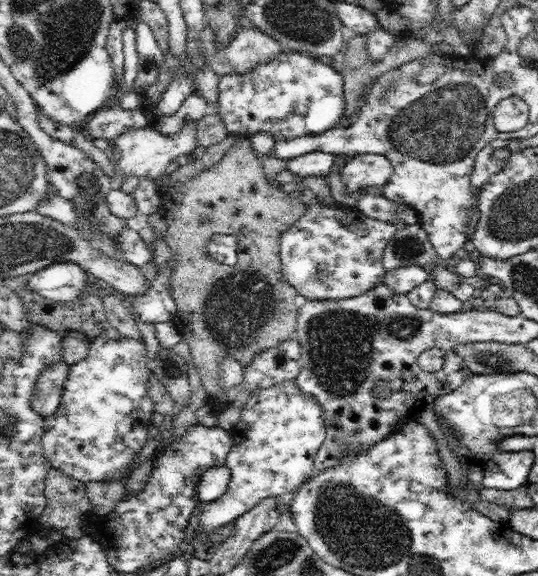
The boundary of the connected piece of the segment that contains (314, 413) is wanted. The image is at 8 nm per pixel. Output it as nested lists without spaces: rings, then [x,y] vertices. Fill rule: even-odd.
[[[296,379],[282,381],[259,393],[251,393],[241,409],[240,420],[231,428],[230,433],[234,440],[225,466],[230,469],[232,477],[224,495],[206,504],[200,503],[200,512],[195,517],[200,521],[196,530],[200,539],[216,533],[216,529],[219,531],[220,528],[233,523],[237,517],[244,515],[266,498],[277,498],[299,490],[316,474],[315,459],[327,436],[322,406],[300,390]]]

